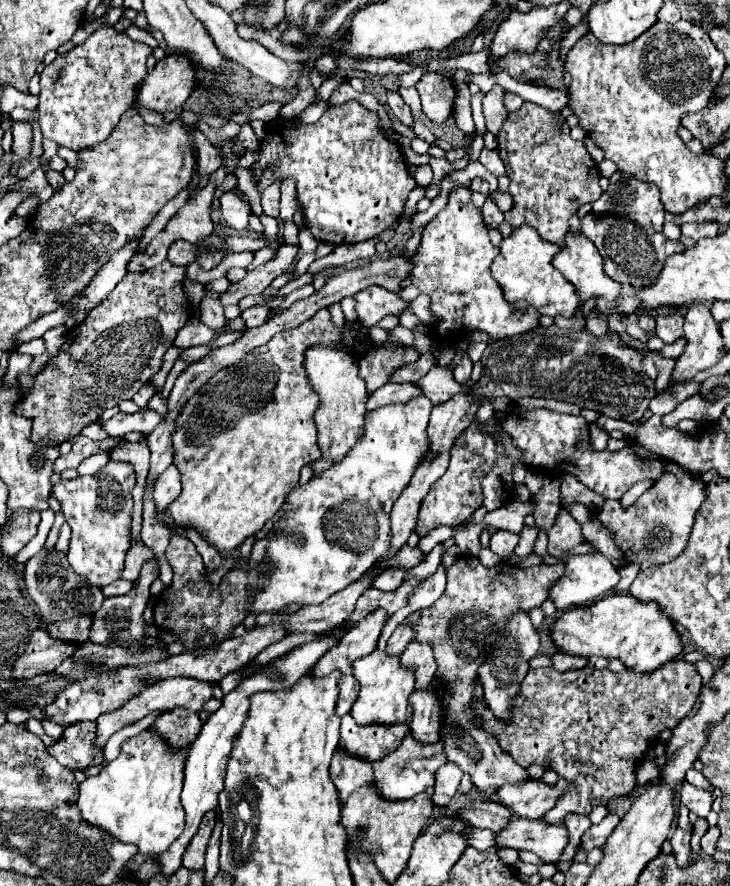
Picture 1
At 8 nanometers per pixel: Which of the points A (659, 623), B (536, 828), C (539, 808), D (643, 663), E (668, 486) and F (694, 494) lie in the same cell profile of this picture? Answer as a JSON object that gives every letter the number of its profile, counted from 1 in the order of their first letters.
{"A":1,"B":2,"C":3,"D":1,"E":4,"F":4}

